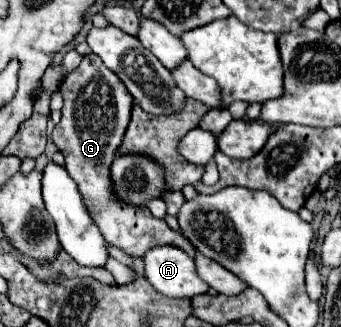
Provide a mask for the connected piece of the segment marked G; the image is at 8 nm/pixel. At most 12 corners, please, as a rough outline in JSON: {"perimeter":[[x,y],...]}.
{"perimeter":[[96,54],[64,80],[52,142],[102,236],[130,256],[188,238],[112,196],[132,96]]}

